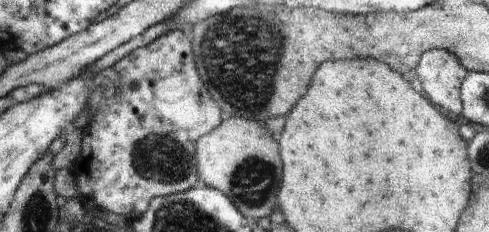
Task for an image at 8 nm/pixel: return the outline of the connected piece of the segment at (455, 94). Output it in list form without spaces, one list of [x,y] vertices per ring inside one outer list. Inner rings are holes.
[[[432,49],[416,68],[424,94],[450,114],[463,112],[462,84],[469,71],[455,53]]]

